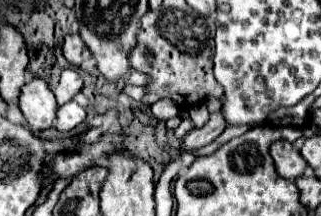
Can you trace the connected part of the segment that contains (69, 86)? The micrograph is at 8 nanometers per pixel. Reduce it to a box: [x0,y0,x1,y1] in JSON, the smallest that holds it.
[55,69,83,105]

